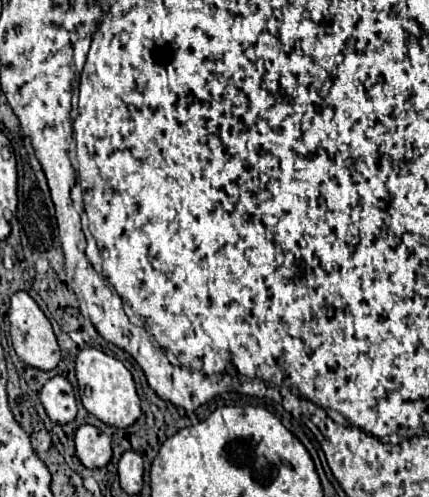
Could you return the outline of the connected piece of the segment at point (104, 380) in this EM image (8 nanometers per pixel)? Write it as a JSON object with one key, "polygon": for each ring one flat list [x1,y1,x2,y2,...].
{"polygon":[[86,348,76,358,76,378,78,378,78,392,84,408,102,420,106,426,114,428,128,428,140,416,140,398,136,394,136,386,128,368,104,352,96,348]]}

